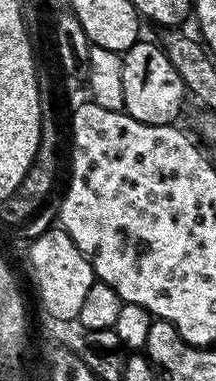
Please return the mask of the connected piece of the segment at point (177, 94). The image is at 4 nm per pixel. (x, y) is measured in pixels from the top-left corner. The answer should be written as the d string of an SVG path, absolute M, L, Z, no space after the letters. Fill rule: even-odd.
M140 38L132 48L122 53L121 79L125 82L123 111L137 118L137 122L174 125L183 108L183 96L188 95L188 90L167 57L165 48L155 44L150 44L146 38Z

